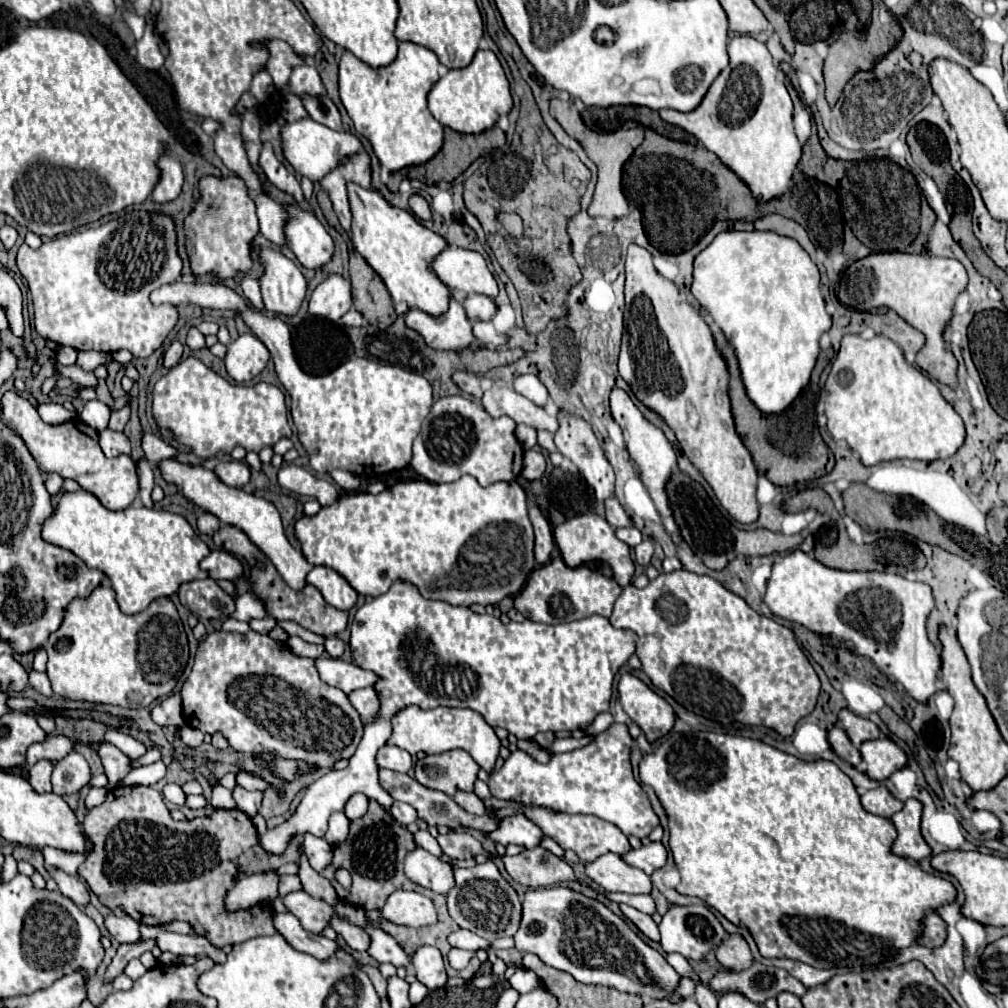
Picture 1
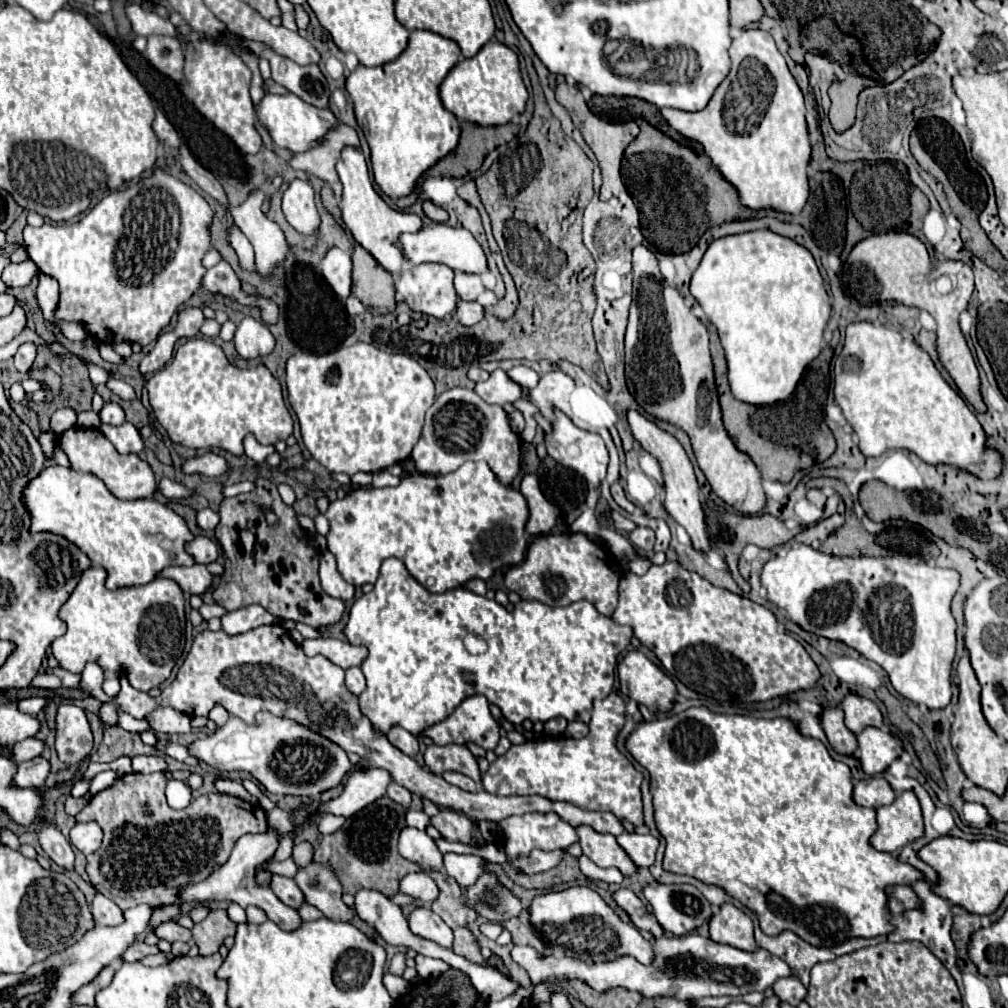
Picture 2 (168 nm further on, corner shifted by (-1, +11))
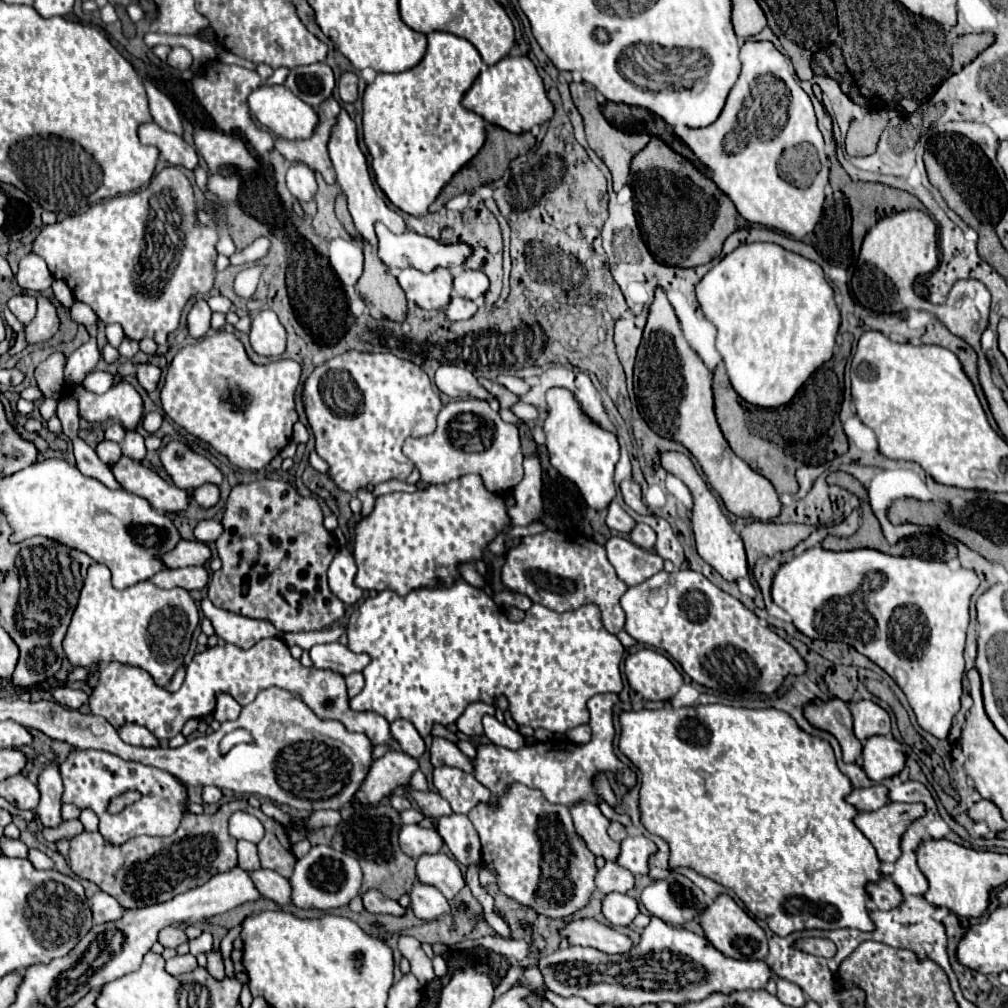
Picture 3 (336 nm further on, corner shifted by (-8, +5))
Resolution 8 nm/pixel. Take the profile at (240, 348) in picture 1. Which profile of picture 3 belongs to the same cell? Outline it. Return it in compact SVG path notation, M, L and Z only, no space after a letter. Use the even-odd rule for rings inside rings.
M271 310L259 312L251 322L251 348L261 356L281 356L285 352L285 328Z

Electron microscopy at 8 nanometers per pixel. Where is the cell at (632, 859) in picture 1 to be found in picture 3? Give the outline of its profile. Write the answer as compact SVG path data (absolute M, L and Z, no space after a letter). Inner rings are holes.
M629 836L621 842L621 854L617 864L631 874L649 874L649 858L657 852L657 846L645 836Z

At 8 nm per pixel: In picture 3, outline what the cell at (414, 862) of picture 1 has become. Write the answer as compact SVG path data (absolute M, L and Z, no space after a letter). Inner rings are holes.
M413 824L413 826L403 826L399 834L399 844L407 856L417 860L425 854L439 854L443 840L435 830L427 830Z

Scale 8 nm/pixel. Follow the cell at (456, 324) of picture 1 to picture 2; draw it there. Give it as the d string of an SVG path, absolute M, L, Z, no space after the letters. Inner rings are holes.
M444 264L406 266L396 276L396 292L414 310L434 318L452 316L458 294L454 292L454 272Z

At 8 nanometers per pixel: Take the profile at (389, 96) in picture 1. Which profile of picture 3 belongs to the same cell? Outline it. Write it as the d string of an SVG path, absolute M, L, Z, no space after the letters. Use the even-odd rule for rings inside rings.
M449 32L427 34L427 52L423 60L399 74L377 74L363 92L363 138L373 158L373 172L379 188L399 210L423 216L451 176L465 166L485 142L485 122L475 112L461 106L461 96L471 88L481 72L483 60L475 46Z

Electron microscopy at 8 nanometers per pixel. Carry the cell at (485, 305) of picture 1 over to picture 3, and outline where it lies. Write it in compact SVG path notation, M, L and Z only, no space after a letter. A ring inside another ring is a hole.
M459 270L455 272L455 278L453 278L453 290L461 298L477 300L489 290L489 280L479 270Z

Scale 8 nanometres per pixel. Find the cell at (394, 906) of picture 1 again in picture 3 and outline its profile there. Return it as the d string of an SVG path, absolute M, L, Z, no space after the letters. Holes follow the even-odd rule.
M443 852L419 858L417 860L417 878L421 884L437 888L449 902L463 888L463 876L459 872L457 862Z

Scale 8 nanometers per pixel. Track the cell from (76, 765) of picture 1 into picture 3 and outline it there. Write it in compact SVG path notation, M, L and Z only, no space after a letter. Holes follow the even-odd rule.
M63 686L63 688L55 688L51 690L53 698L65 706L65 708L71 708L71 710L79 710L85 702L87 702L87 692L85 690L79 690L79 688L71 688L71 686Z

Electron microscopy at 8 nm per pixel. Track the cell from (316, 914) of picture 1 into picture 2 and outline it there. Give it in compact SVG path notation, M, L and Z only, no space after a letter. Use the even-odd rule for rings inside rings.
M272 874L270 890L278 896L278 900L282 900L282 904L286 904L290 908L300 908L304 904L304 894L300 892L300 888L296 886L296 882L292 878Z

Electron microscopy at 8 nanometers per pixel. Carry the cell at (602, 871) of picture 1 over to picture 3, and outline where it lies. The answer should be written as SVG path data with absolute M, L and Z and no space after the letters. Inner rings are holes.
M581 804L571 808L571 816L577 834L587 844L587 848L595 856L603 856L607 862L617 862L619 844L607 836L609 820L601 814L601 810L593 804Z

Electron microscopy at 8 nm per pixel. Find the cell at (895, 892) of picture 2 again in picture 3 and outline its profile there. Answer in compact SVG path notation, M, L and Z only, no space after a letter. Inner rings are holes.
M883 876L877 884L869 884L867 892L879 910L893 910L903 902L899 886L895 886L895 882L889 876Z

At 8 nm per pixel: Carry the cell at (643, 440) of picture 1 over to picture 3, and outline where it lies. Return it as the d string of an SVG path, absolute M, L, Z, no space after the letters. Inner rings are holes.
M659 450L659 458L661 458L661 466L675 474L679 480L683 480L683 484L689 488L691 496L693 496L693 508L691 508L691 526L693 526L693 534L695 534L695 542L697 542L697 552L699 556L711 566L715 568L725 580L733 582L741 576L747 576L749 568L747 568L747 558L745 558L745 550L743 550L743 542L739 538L739 534L731 528L727 516L721 512L717 498L711 494L711 490L707 490L707 484L703 482L703 478L697 474L693 462L681 454L681 452L671 452L671 450Z

